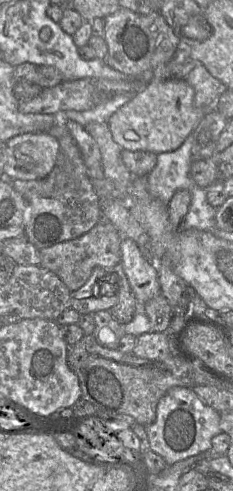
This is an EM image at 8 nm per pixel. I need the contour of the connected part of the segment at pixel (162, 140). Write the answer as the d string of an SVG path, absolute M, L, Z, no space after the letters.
M151 80L108 120L114 142L122 150L160 154L178 149L208 110L194 106L194 89L185 80Z

